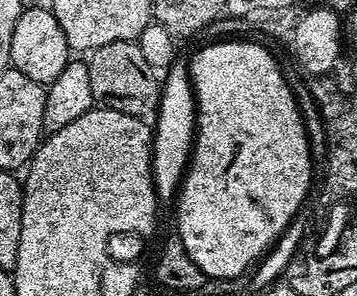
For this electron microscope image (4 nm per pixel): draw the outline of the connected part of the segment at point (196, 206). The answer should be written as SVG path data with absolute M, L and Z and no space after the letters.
M210 44L207 48L202 48L194 56L194 61L189 61L188 72L192 77L192 87L196 97L196 135L192 145L192 159L186 169L186 175L183 179L181 189L176 197L176 205L178 204L178 228L176 228L176 235L182 239L184 250L188 250L188 254L192 258L192 262L196 262L196 266L200 266L200 270L207 278L214 276L218 280L230 280L233 276L238 276L246 267L249 269L278 240L279 236L291 224L291 221L299 215L298 207L306 200L306 191L310 188L310 140L306 137L306 124L302 121L302 112L298 109L298 104L294 101L294 96L290 93L290 88L286 85L286 80L282 77L282 72L278 69L276 61L270 57L270 52L266 48L261 48L258 44Z

